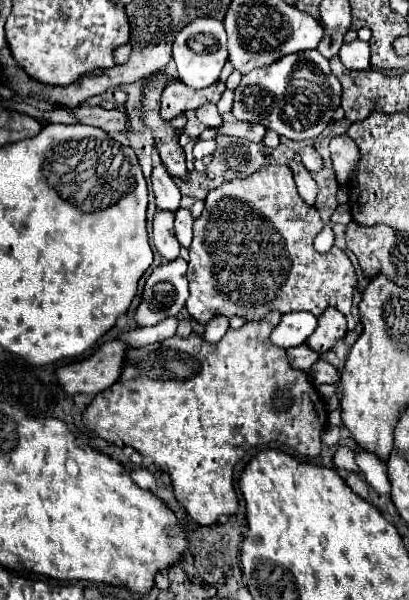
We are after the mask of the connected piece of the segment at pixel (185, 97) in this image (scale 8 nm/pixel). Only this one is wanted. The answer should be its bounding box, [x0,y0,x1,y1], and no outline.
[160,81,226,121]

